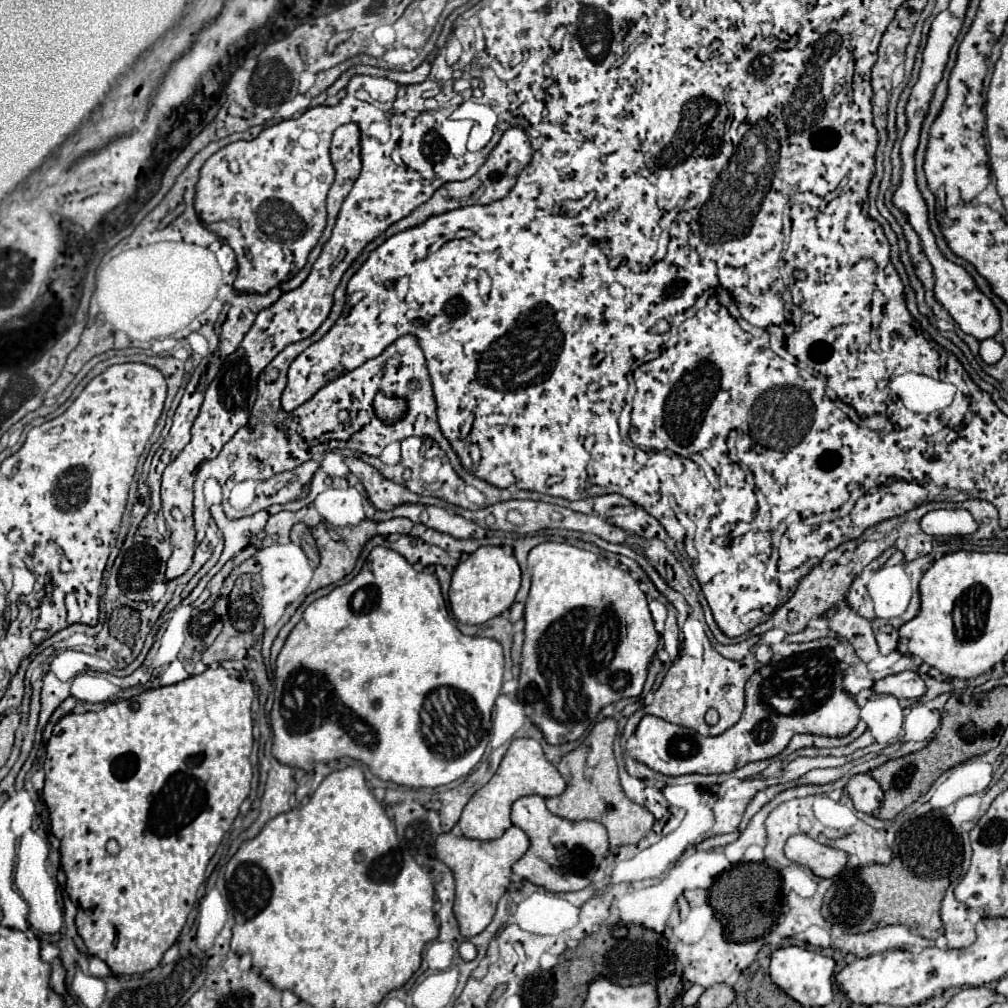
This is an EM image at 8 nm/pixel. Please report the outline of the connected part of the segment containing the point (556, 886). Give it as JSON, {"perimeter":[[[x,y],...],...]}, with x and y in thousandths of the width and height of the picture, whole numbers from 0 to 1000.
{"perimeter":[[[536,789],[516,791],[508,799],[508,816],[516,820],[526,832],[526,842],[516,854],[510,856],[508,864],[514,870],[524,872],[526,876],[548,886],[563,886],[583,880],[595,854],[603,846],[603,828],[597,816],[558,813],[542,803],[540,791]]]}

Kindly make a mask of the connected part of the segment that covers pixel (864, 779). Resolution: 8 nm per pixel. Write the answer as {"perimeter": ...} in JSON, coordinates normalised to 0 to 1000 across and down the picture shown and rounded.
{"perimeter":[[[857,767],[857,769],[847,769],[847,771],[841,775],[839,785],[841,785],[847,801],[849,801],[851,805],[855,805],[855,807],[867,807],[867,805],[873,801],[875,791],[877,791],[873,779],[871,779],[861,767]]]}

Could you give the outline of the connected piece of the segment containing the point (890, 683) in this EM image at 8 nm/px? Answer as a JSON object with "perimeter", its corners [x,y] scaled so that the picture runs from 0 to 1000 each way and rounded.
{"perimeter":[[[895,666],[883,672],[877,672],[865,682],[869,688],[887,689],[889,693],[913,693],[919,688],[919,678],[907,666]]]}

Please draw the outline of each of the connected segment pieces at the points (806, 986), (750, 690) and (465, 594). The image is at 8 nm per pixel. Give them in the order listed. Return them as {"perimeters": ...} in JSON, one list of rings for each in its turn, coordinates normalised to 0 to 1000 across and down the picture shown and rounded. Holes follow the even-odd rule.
{"perimeters":[[[[778,939],[768,943],[765,947],[763,964],[767,975],[774,981],[782,983],[786,991],[796,995],[798,999],[815,999],[825,993],[825,975],[829,955],[825,949],[800,943],[794,939]]],[[[823,642],[817,644],[806,644],[800,648],[792,648],[786,650],[782,654],[776,654],[772,658],[762,658],[756,660],[740,678],[740,701],[738,707],[734,711],[734,715],[730,719],[726,719],[724,723],[720,723],[718,727],[710,729],[710,731],[698,731],[683,721],[675,721],[669,717],[663,717],[655,711],[649,709],[641,709],[633,721],[631,727],[621,735],[621,745],[625,751],[629,751],[631,755],[643,759],[645,763],[657,767],[657,769],[685,769],[685,767],[724,767],[732,761],[738,761],[740,757],[746,755],[756,755],[756,753],[764,753],[768,749],[772,749],[782,735],[786,733],[788,727],[806,727],[806,729],[819,729],[819,731],[833,731],[833,729],[841,729],[853,715],[853,701],[849,699],[847,691],[843,688],[839,688],[839,684],[835,682],[835,674],[837,674],[837,666],[833,662],[833,656],[827,652],[827,646]],[[772,689],[772,691],[788,691],[792,695],[802,695],[804,701],[796,707],[786,707],[786,709],[776,709],[772,707],[762,691]]],[[[505,541],[478,542],[456,557],[450,564],[446,580],[446,604],[456,618],[482,618],[510,598],[516,579],[517,564],[512,559],[509,544]]]]}

